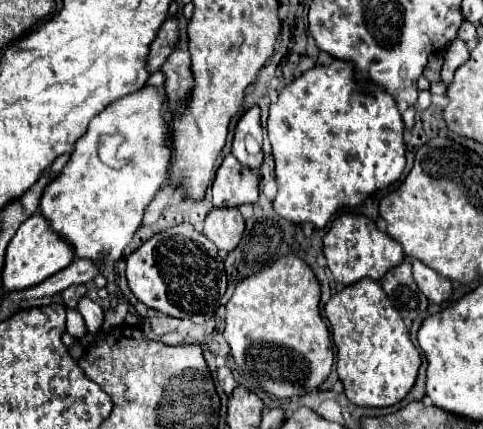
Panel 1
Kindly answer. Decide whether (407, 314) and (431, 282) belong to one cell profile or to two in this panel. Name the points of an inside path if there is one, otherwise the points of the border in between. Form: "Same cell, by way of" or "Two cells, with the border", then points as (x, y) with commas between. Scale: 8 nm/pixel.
Two cells, with the border (412, 260), (414, 280), (422, 294), (429, 300), (429, 303)

